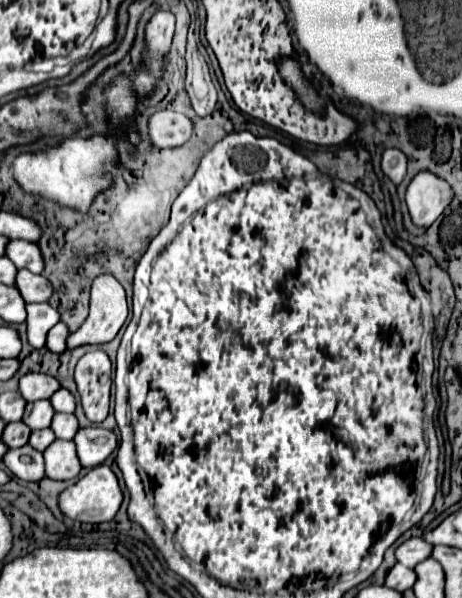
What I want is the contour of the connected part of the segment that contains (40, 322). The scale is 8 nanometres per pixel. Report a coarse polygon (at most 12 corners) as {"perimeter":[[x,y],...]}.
{"perimeter":[[28,303],[28,343],[42,349],[60,321],[48,303]]}

